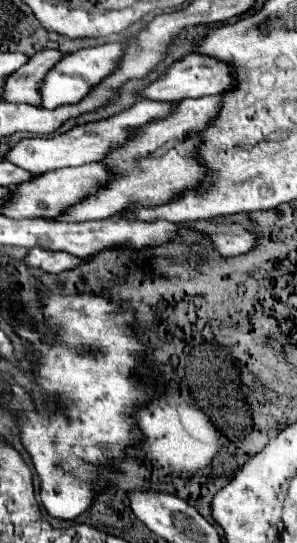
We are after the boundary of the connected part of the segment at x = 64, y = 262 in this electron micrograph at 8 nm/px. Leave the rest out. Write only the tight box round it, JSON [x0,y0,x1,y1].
[24,248,84,274]

